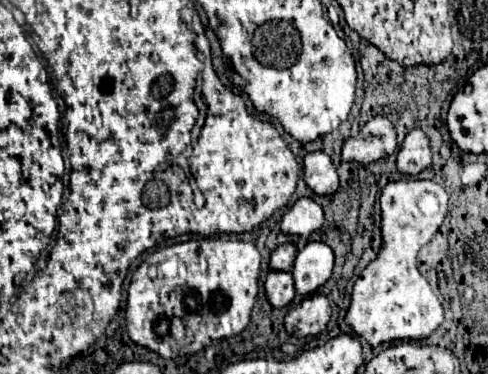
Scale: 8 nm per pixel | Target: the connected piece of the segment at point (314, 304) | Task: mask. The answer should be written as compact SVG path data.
M316 293L316 295L304 297L300 305L292 307L286 313L284 325L290 335L306 337L306 335L316 335L324 331L330 317L332 317L332 309L330 309L328 297Z

